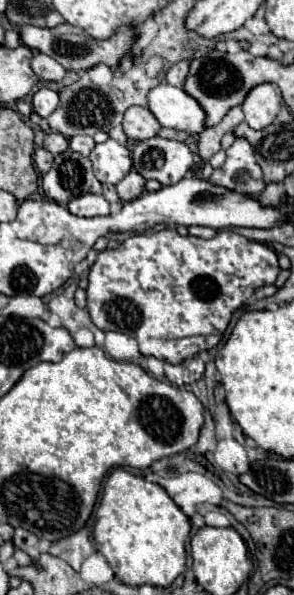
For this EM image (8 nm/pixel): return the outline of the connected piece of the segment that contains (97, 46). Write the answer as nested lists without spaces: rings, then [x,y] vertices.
[[[61,24],[57,28],[39,28],[39,26],[21,26],[19,28],[19,36],[23,40],[25,46],[29,46],[35,52],[43,52],[51,58],[55,58],[63,68],[67,70],[89,70],[93,66],[97,66],[99,62],[107,64],[109,68],[117,68],[117,62],[121,56],[131,54],[131,44],[135,42],[137,30],[133,28],[121,28],[121,32],[117,32],[117,36],[109,38],[109,40],[95,40],[91,38],[89,42],[89,34],[77,26],[71,24]]]

